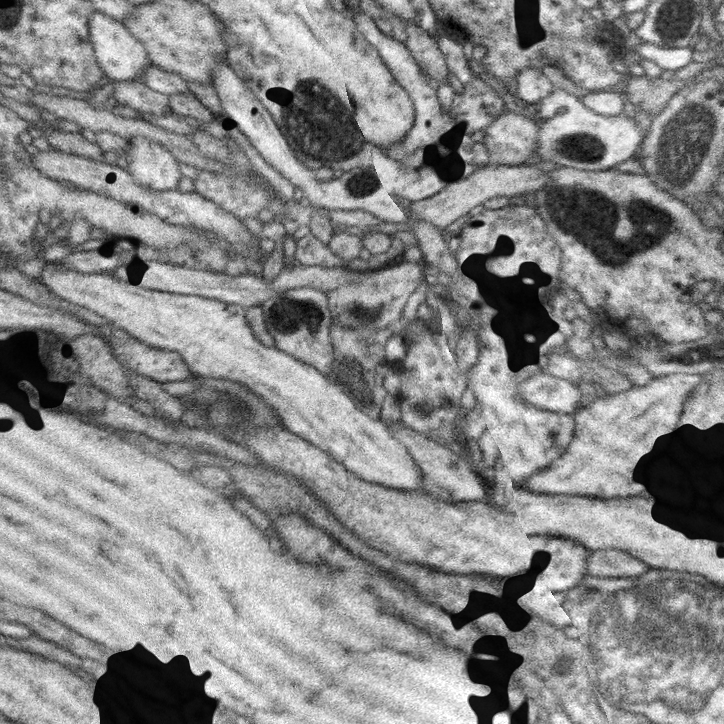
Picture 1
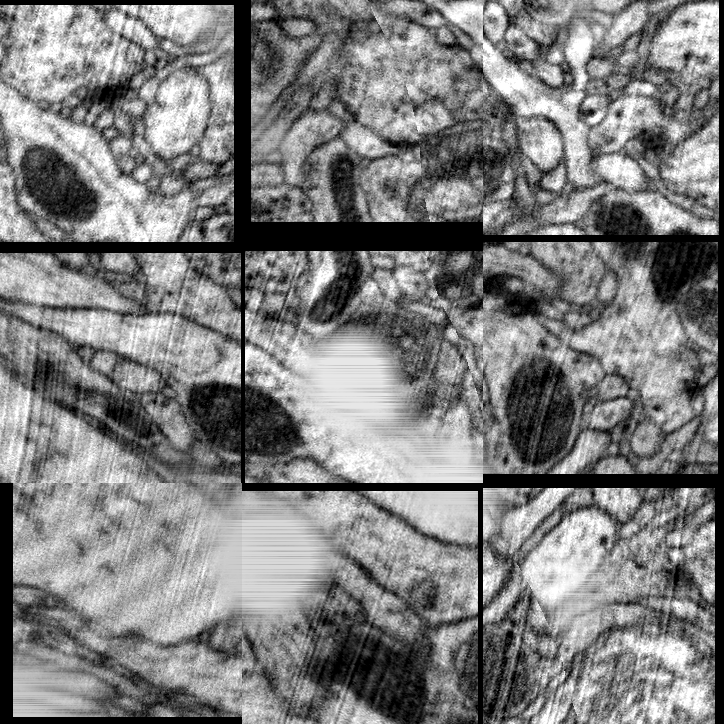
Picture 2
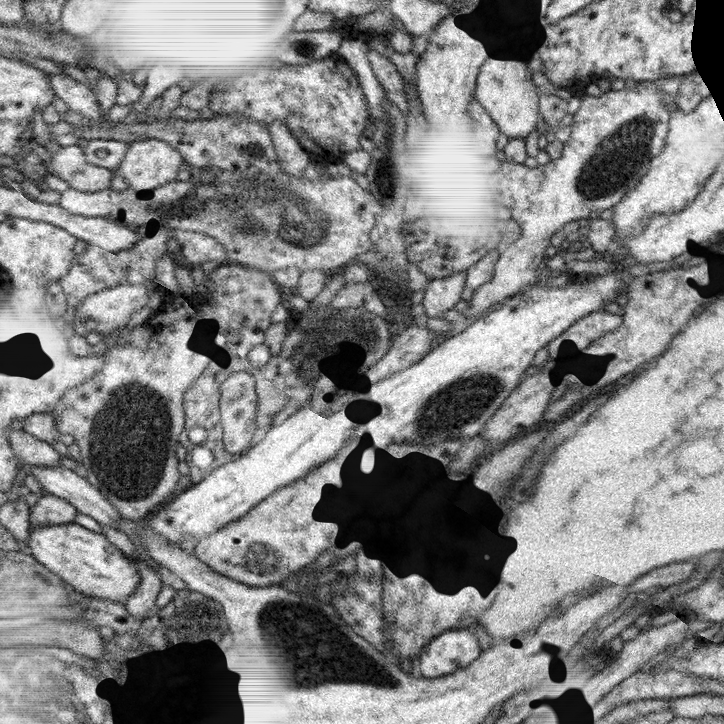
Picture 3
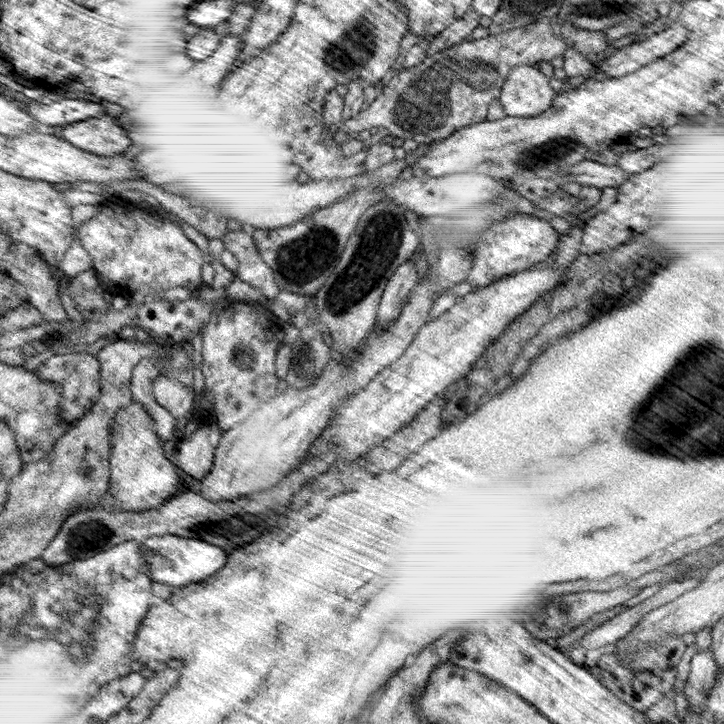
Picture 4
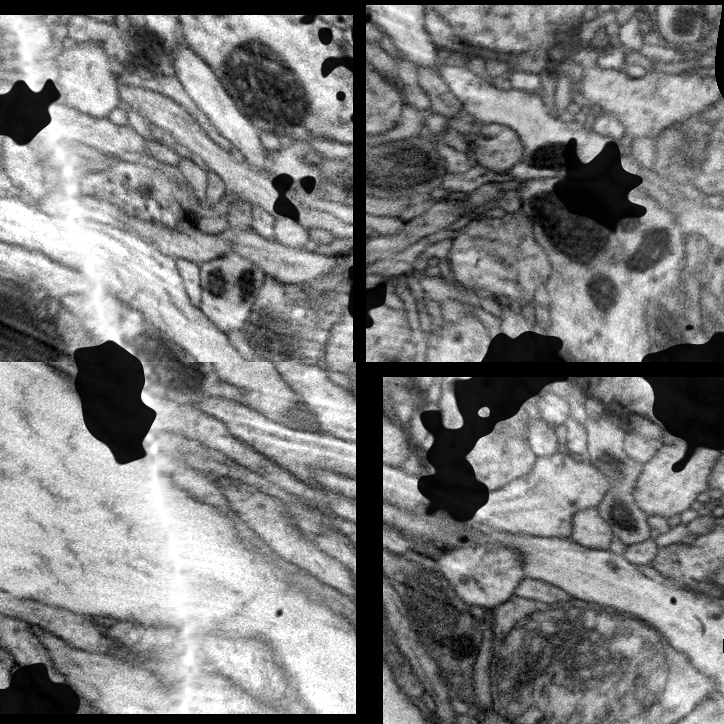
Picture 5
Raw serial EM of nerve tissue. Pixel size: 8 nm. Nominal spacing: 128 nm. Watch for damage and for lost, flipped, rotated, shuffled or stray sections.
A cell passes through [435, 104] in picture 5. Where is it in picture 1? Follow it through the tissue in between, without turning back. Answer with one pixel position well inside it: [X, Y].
[423, 49]

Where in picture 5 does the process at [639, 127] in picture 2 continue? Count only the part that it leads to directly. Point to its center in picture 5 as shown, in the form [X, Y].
[649, 104]

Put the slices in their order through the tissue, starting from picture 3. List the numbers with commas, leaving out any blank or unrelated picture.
3, 2, 5, 1, 4

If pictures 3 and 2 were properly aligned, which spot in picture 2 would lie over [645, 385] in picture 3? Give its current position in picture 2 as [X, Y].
[72, 431]

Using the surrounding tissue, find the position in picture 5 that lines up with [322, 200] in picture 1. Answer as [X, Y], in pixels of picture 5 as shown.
[259, 164]

